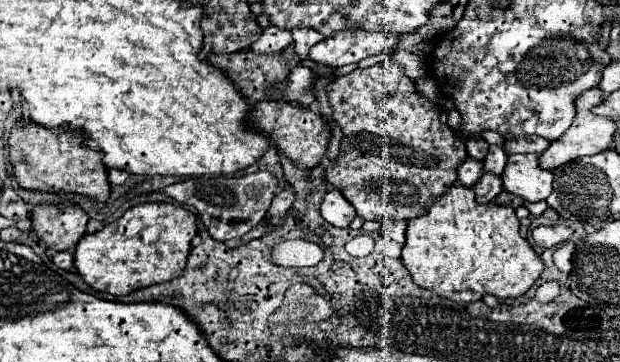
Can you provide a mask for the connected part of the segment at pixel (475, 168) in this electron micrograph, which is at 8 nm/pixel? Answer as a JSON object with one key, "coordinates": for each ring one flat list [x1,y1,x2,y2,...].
{"coordinates":[[466,158,464,164,458,168,458,182,464,186,474,186,478,178,484,174,482,170,482,160,476,158]]}

